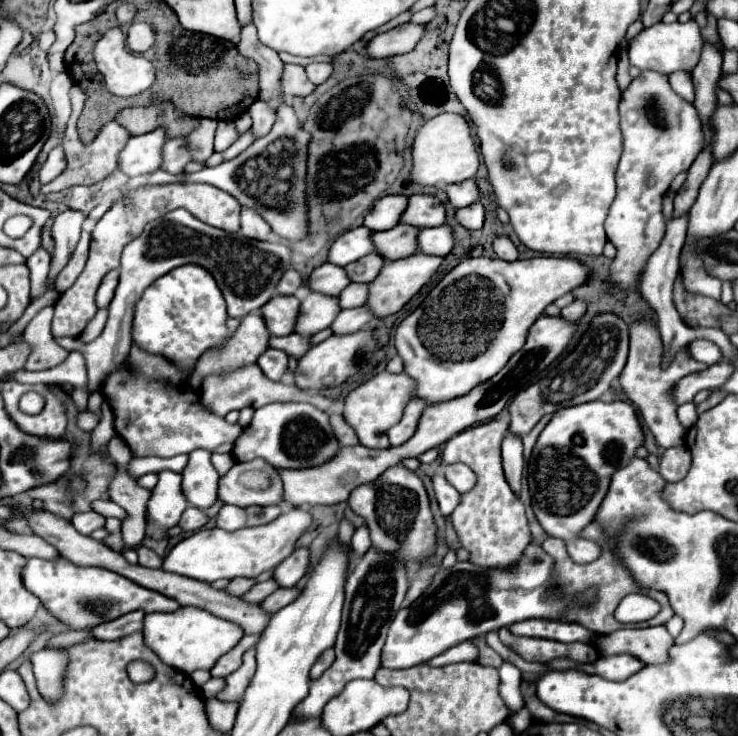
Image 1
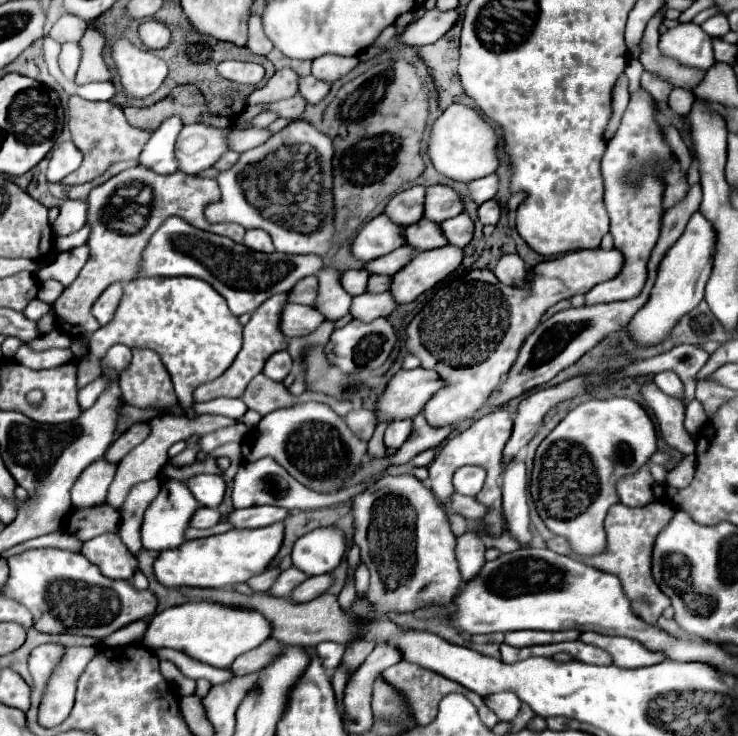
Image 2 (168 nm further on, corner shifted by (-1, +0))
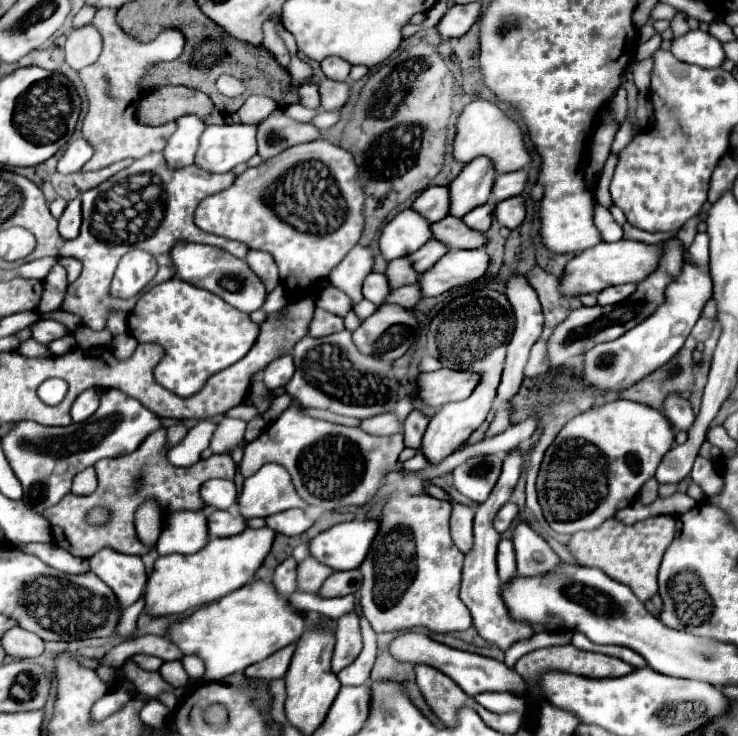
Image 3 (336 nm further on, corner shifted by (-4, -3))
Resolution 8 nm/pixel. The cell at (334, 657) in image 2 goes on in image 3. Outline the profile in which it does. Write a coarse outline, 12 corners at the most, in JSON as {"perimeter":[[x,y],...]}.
{"perimeter":[[357,614],[337,620],[333,672],[363,650]]}

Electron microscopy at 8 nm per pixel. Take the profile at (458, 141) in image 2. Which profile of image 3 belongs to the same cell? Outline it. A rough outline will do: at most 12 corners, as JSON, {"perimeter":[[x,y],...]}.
{"perimeter":[[487,100],[465,106],[453,156],[493,160],[497,172],[531,162],[519,124]]}

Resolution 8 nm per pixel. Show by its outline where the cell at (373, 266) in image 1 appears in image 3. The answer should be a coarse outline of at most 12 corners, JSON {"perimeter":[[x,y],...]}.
{"perimeter":[[429,240],[409,256],[419,274],[449,252],[447,244]]}

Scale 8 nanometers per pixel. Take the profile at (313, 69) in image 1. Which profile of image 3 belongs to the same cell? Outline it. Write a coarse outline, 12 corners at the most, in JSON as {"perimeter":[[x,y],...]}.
{"perimeter":[[329,56],[321,62],[327,78],[345,82],[351,64]]}

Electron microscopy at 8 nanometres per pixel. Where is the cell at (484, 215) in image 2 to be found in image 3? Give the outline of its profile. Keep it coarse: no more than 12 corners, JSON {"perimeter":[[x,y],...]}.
{"perimeter":[[521,196],[497,204],[495,218],[505,228],[519,228],[525,220]]}

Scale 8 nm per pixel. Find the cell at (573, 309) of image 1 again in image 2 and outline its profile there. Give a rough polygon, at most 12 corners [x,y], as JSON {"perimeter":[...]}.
{"perimeter":[[630,95],[602,157],[610,233],[624,255],[586,305],[634,299],[660,237],[674,157],[654,97]]}

